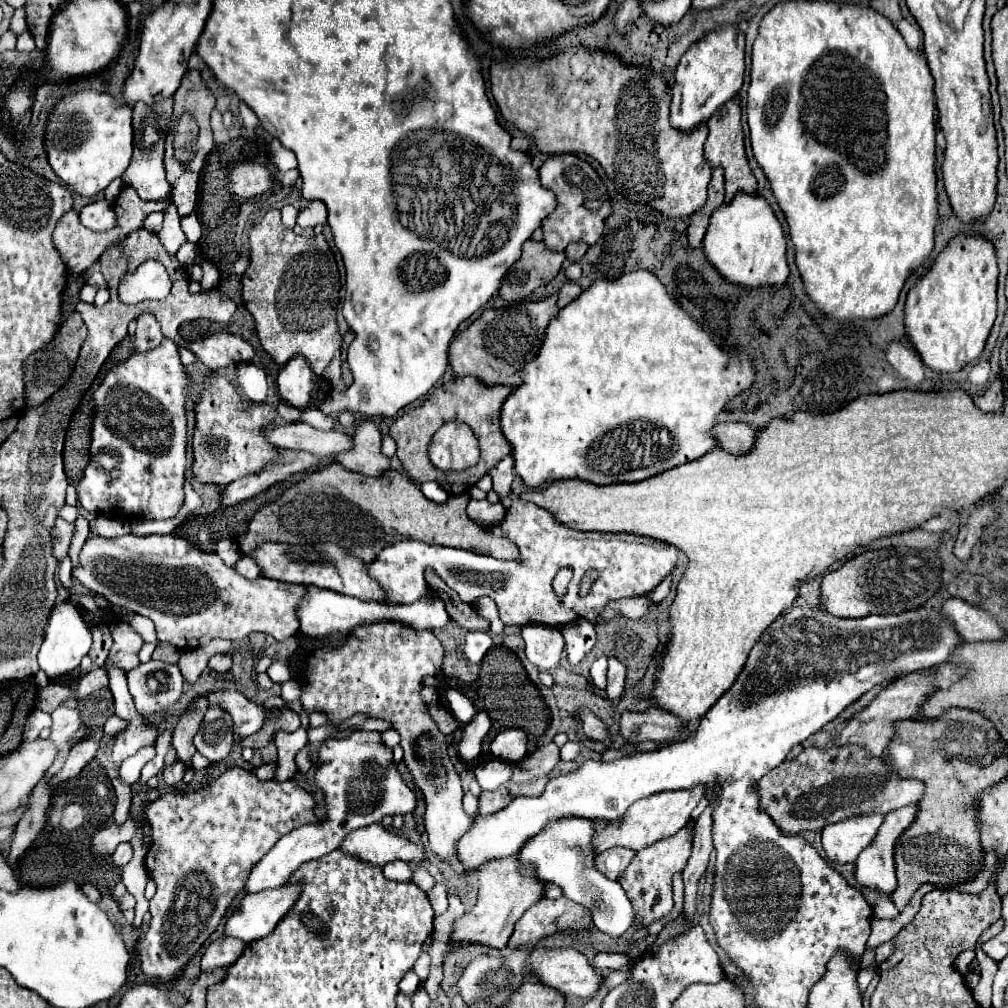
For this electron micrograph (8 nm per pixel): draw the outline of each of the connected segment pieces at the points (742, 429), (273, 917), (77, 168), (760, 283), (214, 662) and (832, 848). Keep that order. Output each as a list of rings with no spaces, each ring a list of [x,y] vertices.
[[[717,423],[709,435],[717,437],[717,449],[733,455],[745,455],[753,447],[757,431],[747,423]]]
[[[285,885],[279,889],[245,895],[241,903],[233,909],[233,913],[227,917],[223,935],[241,939],[245,943],[253,943],[257,939],[267,937],[279,923],[279,919],[297,901],[297,893],[297,885]]]
[[[79,91],[65,95],[47,125],[47,153],[53,171],[83,197],[99,195],[129,167],[133,153],[131,109],[107,93]]]
[[[737,193],[731,203],[721,205],[713,215],[703,239],[705,259],[725,281],[745,289],[779,289],[789,277],[785,259],[785,235],[767,201],[759,195]]]
[[[223,653],[213,655],[209,659],[209,669],[215,671],[215,673],[227,673],[231,669],[231,657],[229,655],[223,655]]]
[[[859,815],[827,825],[821,831],[821,843],[827,857],[835,863],[855,863],[857,855],[871,843],[883,815]]]

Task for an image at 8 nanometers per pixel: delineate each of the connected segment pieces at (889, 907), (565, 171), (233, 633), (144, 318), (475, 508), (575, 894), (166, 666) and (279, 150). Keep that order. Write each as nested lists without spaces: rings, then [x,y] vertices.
[[[879,897],[875,903],[873,903],[873,915],[877,919],[893,919],[899,915],[899,911],[895,909],[895,905],[891,903],[889,897]]]
[[[555,155],[541,165],[539,177],[543,187],[553,191],[557,197],[557,209],[541,223],[545,247],[555,253],[561,253],[569,243],[577,241],[595,245],[597,239],[603,235],[605,219],[611,215],[607,187],[595,173],[595,169],[577,155]]]
[[[91,535],[79,553],[79,567],[73,569],[73,579],[77,579],[89,591],[103,595],[113,607],[125,607],[133,613],[149,617],[155,623],[157,639],[171,643],[177,649],[195,649],[219,637],[243,639],[253,631],[273,635],[277,641],[285,641],[299,631],[301,623],[297,617],[297,605],[307,593],[307,585],[281,583],[265,577],[245,579],[237,575],[233,567],[227,567],[215,553],[203,553],[175,535],[125,535],[113,539]]]
[[[145,311],[137,319],[137,331],[135,331],[135,351],[153,349],[161,343],[163,335],[159,329],[159,321],[153,317],[153,313]]]
[[[487,499],[483,501],[469,501],[467,505],[467,515],[477,521],[481,527],[489,529],[503,521],[505,517],[505,507],[501,503],[489,503]]]
[[[561,819],[549,823],[541,833],[527,839],[519,849],[519,857],[523,863],[535,865],[537,877],[541,881],[559,885],[567,899],[591,909],[593,923],[599,931],[607,933],[609,937],[621,937],[633,923],[633,907],[617,881],[611,881],[599,871],[595,871],[591,837],[593,823],[589,819]]]
[[[147,661],[127,675],[129,693],[141,715],[157,715],[173,709],[183,695],[183,675],[177,665],[163,661]]]
[[[277,139],[271,141],[269,151],[271,151],[271,159],[273,159],[273,163],[277,165],[279,171],[289,171],[289,169],[295,169],[297,167],[297,159],[295,159],[293,151],[285,149]]]

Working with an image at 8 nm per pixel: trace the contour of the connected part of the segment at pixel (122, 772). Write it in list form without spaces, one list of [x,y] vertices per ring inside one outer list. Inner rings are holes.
[[[149,747],[149,749],[141,749],[135,757],[131,757],[129,761],[123,761],[121,763],[121,769],[119,769],[119,779],[125,783],[125,785],[131,785],[139,779],[139,773],[143,769],[143,765],[147,761],[151,761],[155,757],[155,747]]]

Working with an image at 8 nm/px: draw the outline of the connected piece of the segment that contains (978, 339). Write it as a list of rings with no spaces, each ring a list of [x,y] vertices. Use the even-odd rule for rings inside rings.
[[[967,237],[953,239],[929,273],[917,279],[905,303],[905,337],[929,369],[955,373],[983,353],[997,313],[997,275],[993,245],[981,237]]]

